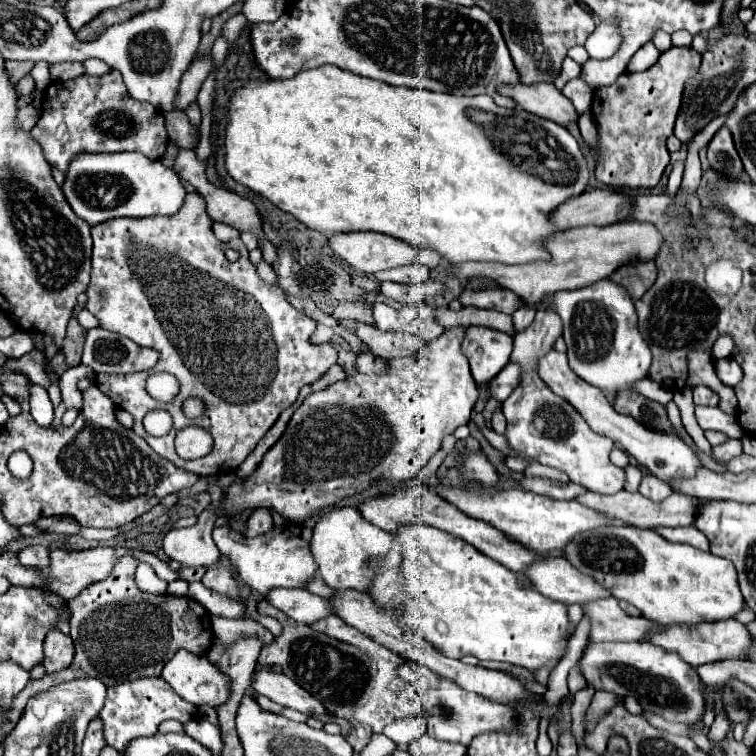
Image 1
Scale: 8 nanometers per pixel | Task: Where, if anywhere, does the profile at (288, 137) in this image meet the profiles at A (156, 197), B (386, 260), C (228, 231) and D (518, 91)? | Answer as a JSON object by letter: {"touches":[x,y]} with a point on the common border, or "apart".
{"A":"apart","B":{"touches":[377,232]},"C":"apart","D":{"touches":[541,116]}}

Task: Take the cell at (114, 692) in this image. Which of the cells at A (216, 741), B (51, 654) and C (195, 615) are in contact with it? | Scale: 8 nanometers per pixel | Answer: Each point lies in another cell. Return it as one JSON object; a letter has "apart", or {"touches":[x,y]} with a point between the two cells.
{"A":{"touches":[193,719]},"B":"apart","C":{"touches":[133,679]}}

